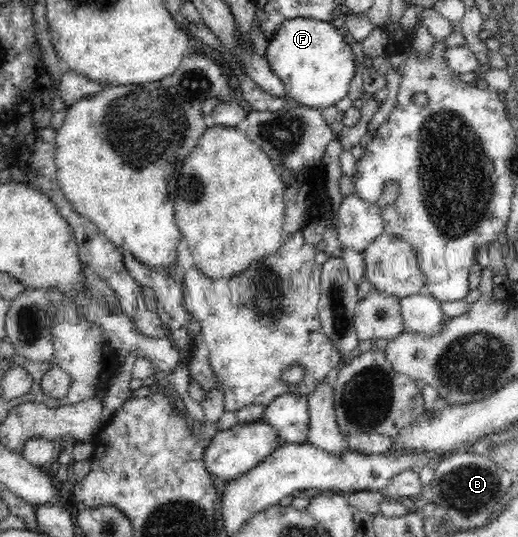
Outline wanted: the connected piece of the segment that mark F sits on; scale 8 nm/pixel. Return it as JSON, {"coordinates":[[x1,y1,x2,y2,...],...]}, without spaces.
{"coordinates":[[291,18,283,21,267,42,268,64,280,77,292,102,323,110,348,95,351,78,357,71,355,57,347,34,333,22]]}

